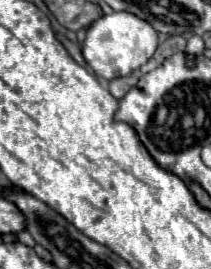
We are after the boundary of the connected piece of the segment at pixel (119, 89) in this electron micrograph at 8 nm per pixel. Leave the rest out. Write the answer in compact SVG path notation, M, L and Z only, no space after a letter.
M130 74L130 76L126 76L126 78L116 78L116 80L112 80L110 82L110 94L114 96L114 98L124 98L126 94L128 94L128 90L130 88L134 88L136 84L138 84L138 74Z

